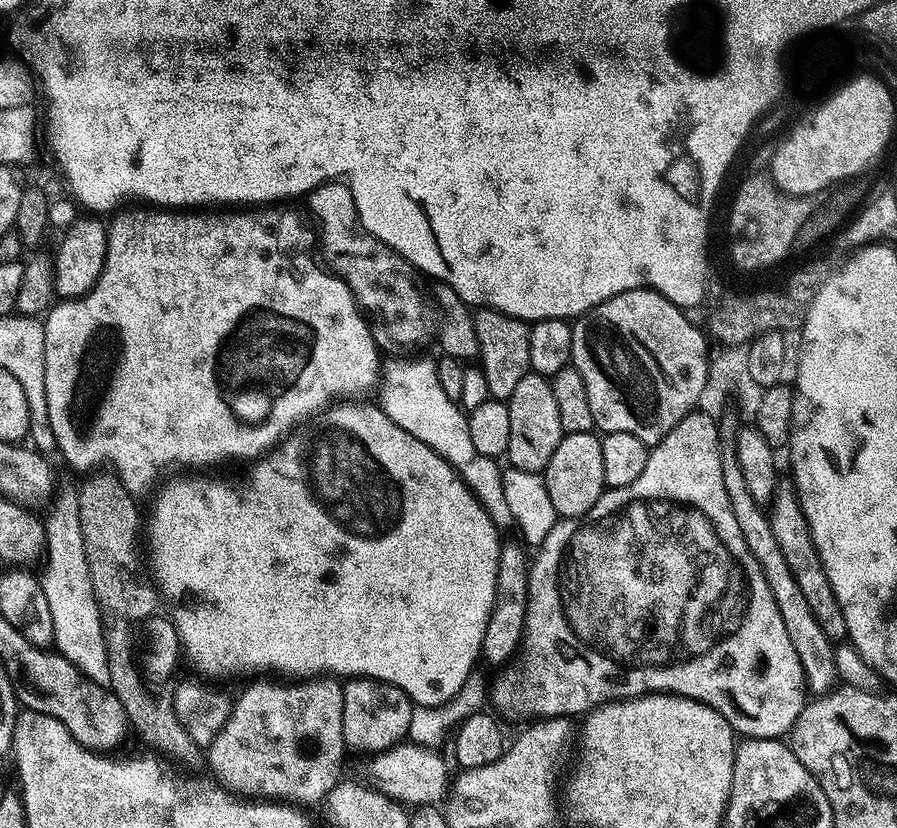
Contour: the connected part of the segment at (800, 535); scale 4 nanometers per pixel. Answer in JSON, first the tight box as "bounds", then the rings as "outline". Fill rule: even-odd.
{"bounds":[768,483,848,646],"outline":[[[781,483],[776,495],[772,497],[768,521],[774,530],[774,538],[778,538],[778,546],[786,558],[786,566],[790,566],[790,574],[794,574],[798,586],[806,597],[810,610],[814,610],[814,619],[822,626],[822,634],[830,638],[833,645],[839,646],[848,640],[846,630],[846,614],[842,614],[842,606],[838,606],[838,598],[834,598],[834,590],[830,586],[830,578],[826,578],[826,570],[818,558],[818,550],[812,541],[810,526],[806,522],[806,514],[802,514],[800,500],[796,497],[796,489],[791,483]]]}

